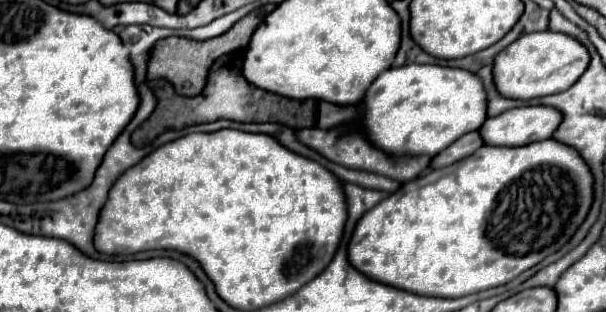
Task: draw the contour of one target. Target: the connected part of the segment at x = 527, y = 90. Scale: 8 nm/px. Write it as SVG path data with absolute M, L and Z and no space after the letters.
M544 30L544 32L524 34L518 40L514 40L508 48L504 48L504 52L500 52L494 58L492 76L496 90L504 98L532 100L568 90L588 68L588 62L590 62L588 50L580 46L578 40L566 34Z

